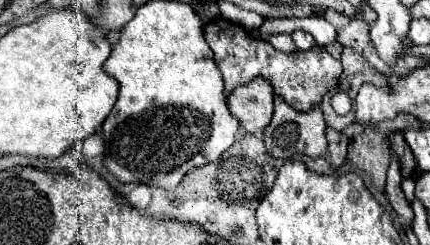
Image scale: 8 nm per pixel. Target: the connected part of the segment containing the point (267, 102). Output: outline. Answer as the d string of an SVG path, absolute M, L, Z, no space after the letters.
M255 79L245 87L237 87L227 97L227 107L239 119L245 133L259 133L273 115L273 89L263 79Z

